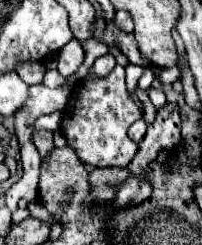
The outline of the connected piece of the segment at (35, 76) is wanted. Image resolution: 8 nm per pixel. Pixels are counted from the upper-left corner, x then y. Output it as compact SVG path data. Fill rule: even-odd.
M21 62L16 66L16 72L25 84L37 84L43 80L45 66L43 62L27 62L27 64Z

